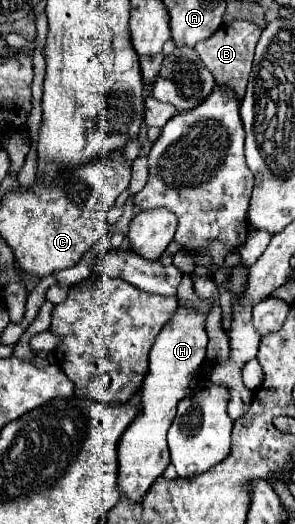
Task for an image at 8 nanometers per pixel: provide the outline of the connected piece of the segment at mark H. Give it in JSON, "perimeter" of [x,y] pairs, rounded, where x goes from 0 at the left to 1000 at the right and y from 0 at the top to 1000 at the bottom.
{"perimeter":[[[603,574],[603,590],[590,605],[542,632],[508,670],[508,700],[481,731],[481,765],[475,765],[481,788],[468,792],[468,800],[454,800],[454,807],[441,811],[441,819],[427,819],[427,826],[400,845],[400,887],[407,887],[400,937],[441,960],[481,956],[495,937],[515,929],[515,922],[536,910],[549,910],[556,895],[576,884],[563,826],[590,803],[603,765],[624,761],[644,750],[644,742],[671,735],[671,723],[664,723],[678,708],[671,700],[698,685],[698,658],[705,658],[692,613],[698,613],[692,597]]]}

